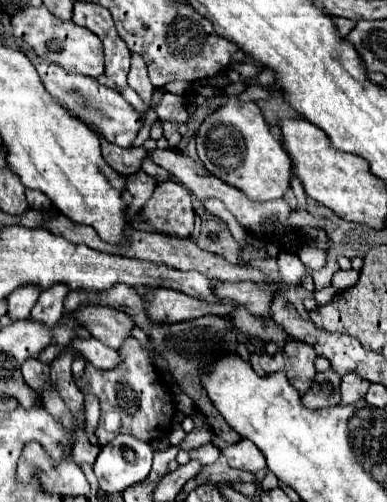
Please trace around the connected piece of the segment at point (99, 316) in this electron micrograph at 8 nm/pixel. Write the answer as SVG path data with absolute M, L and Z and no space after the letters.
M112 307L80 309L74 313L74 317L82 317L90 335L104 345L110 345L112 349L120 349L122 343L132 337L132 329L136 327L136 323L126 313Z

